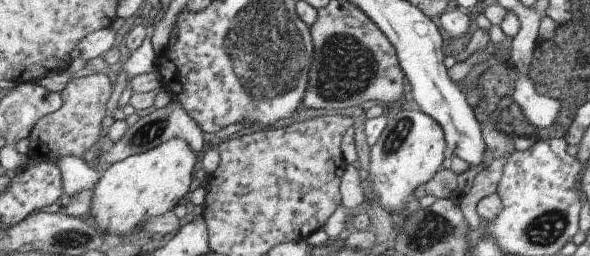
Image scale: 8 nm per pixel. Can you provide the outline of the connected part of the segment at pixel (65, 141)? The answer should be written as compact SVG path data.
M104 72L86 77L74 77L61 91L62 106L40 118L34 125L29 140L28 156L33 155L55 162L62 156L84 159L100 141L102 120L106 118L106 104L112 96L113 85Z

